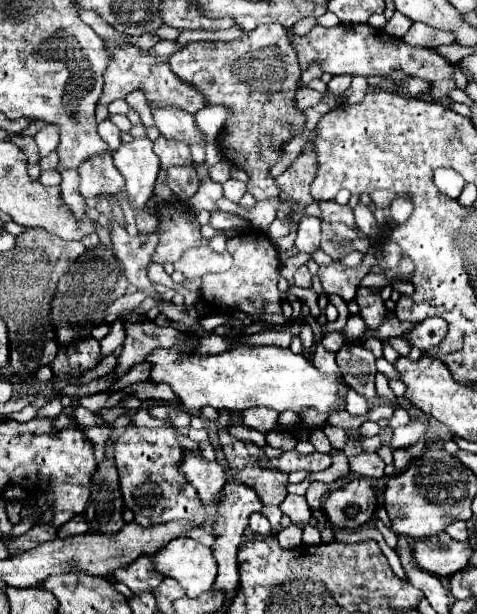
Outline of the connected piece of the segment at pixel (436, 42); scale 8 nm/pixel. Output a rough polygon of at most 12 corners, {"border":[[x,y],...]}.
{"border":[[414,22],[403,39],[431,49],[455,42],[451,32]]}

